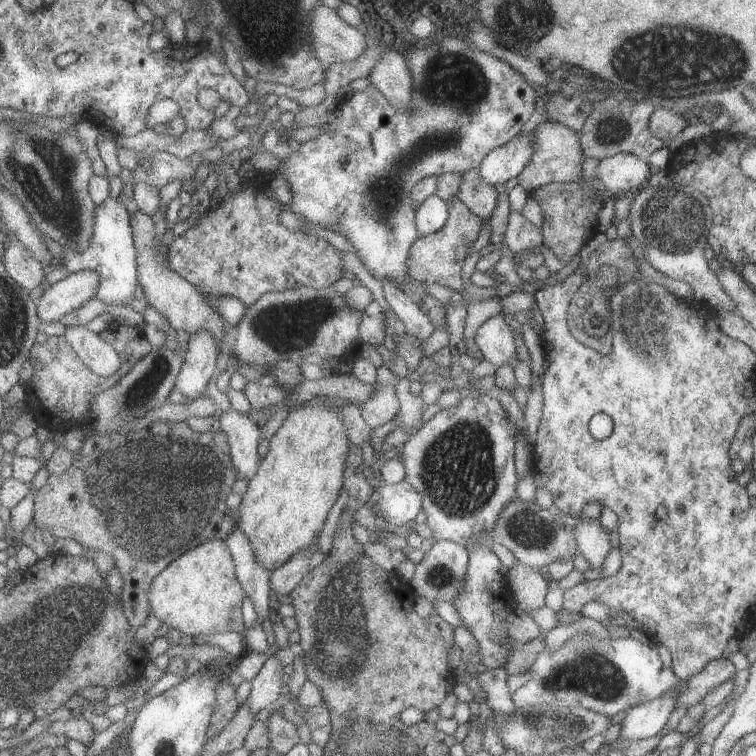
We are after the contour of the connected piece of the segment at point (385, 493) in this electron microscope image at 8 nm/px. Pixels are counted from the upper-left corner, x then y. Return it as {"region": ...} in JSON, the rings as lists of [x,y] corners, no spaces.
{"region":[[[388,479],[380,484],[375,494],[380,499],[381,514],[388,520],[388,526],[396,529],[398,526],[406,526],[418,518],[420,512],[425,512],[425,500],[418,488],[408,480],[390,482]]]}

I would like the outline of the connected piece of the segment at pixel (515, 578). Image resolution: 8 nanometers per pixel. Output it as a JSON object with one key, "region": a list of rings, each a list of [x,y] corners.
{"region":[[[517,561],[508,569],[506,583],[510,592],[515,596],[515,602],[524,612],[535,614],[546,606],[546,594],[548,593],[548,581],[540,575],[539,570],[530,568],[526,564]]]}

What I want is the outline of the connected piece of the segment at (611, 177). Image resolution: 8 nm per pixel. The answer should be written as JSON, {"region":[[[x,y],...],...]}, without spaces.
{"region":[[[617,153],[599,160],[595,177],[602,182],[602,186],[613,192],[617,198],[623,194],[630,194],[646,185],[654,173],[648,161],[629,153]]]}

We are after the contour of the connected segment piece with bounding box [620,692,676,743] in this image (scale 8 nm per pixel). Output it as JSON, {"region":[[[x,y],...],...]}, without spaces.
{"region":[[[668,692],[652,702],[632,707],[622,720],[620,736],[625,738],[627,743],[655,736],[666,726],[674,704],[676,698]]]}

